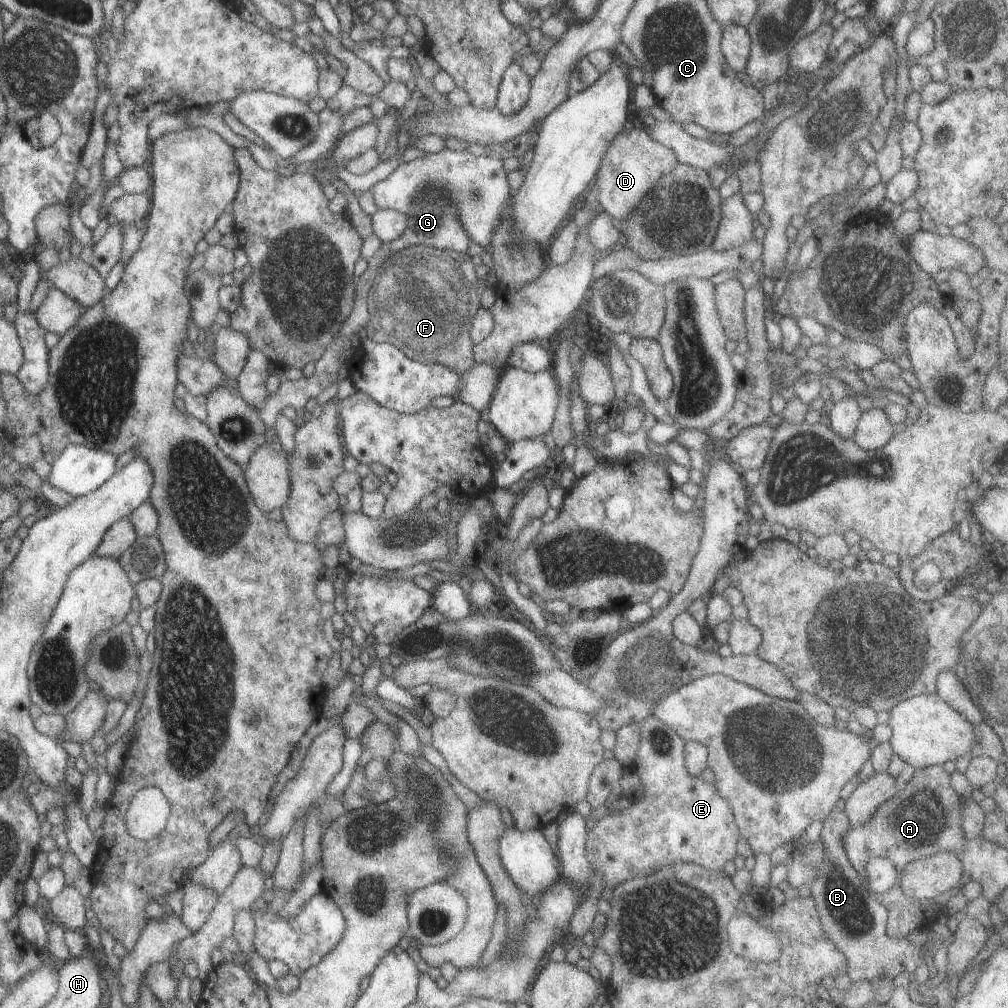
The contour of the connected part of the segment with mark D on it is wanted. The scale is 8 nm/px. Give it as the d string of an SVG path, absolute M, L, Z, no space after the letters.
M628 125L607 146L591 182L597 190L597 202L600 203L601 211L614 222L627 220L631 210L651 190L653 184L661 176L669 174L677 163L675 154L669 148L648 138L643 128Z

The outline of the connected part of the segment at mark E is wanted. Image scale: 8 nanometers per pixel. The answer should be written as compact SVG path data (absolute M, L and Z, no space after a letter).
M652 715L645 717L638 725L639 746L632 764L643 792L635 802L631 800L629 806L617 814L608 809L606 815L599 817L586 833L584 849L591 872L599 874L605 886L614 887L633 876L677 863L693 863L707 870L721 871L725 862L733 860L740 840L727 800L715 792L713 783L705 782L700 776L691 776L685 770L685 741L673 729Z

